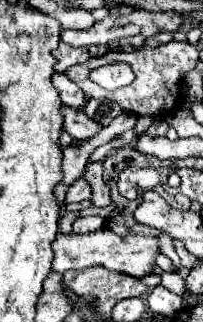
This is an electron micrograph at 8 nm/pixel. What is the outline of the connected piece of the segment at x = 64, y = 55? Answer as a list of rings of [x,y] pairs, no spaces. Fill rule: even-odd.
[[[60,43],[60,47],[52,53],[58,61],[56,61],[56,71],[66,71],[70,65],[78,65],[90,59],[90,53],[86,47],[70,47],[66,43]]]

